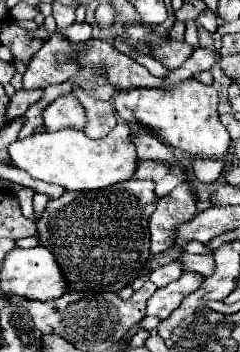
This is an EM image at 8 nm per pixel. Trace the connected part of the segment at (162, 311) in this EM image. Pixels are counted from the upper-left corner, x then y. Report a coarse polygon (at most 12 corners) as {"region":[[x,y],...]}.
{"region":[[184,271],[180,279],[156,289],[146,315],[168,319],[204,277]]}

